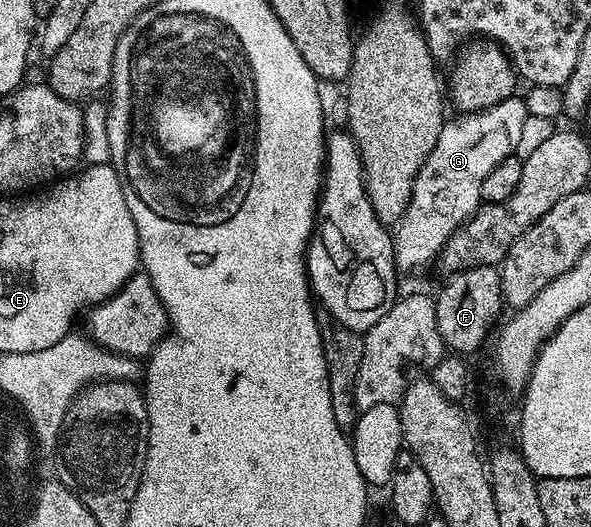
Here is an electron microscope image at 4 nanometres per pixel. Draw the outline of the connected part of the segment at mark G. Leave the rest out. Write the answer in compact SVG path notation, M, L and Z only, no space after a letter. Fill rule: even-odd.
M518 94L509 96L505 101L495 103L486 111L469 111L460 114L459 119L448 118L437 137L437 145L433 145L433 153L425 157L425 165L417 173L417 181L413 185L413 193L409 197L409 205L405 213L393 227L393 242L395 244L396 272L419 271L427 262L438 260L443 246L453 237L453 233L474 215L481 205L481 184L506 159L512 158L523 139L523 130L529 124L526 98ZM487 127L495 134L495 139L487 139Z

